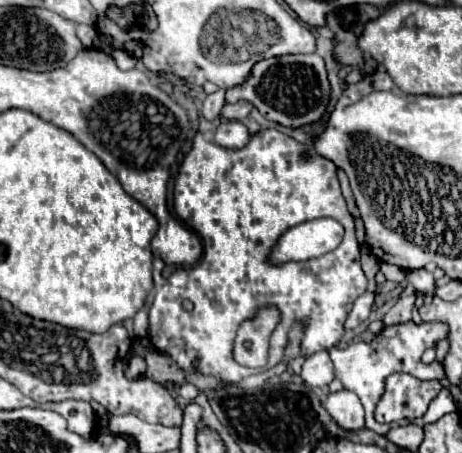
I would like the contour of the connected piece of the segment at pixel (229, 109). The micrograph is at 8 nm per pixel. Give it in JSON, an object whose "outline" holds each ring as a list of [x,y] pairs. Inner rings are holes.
{"outline":[[[237,101],[237,103],[225,103],[223,105],[223,109],[221,109],[221,115],[225,117],[225,119],[243,119],[243,117],[247,117],[249,115],[249,111],[251,111],[253,107],[251,107],[251,103],[247,103],[247,101]]]}

